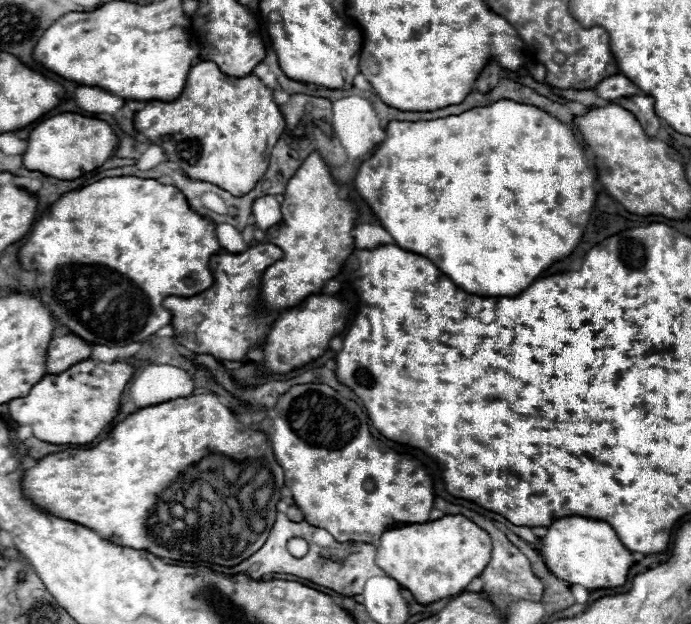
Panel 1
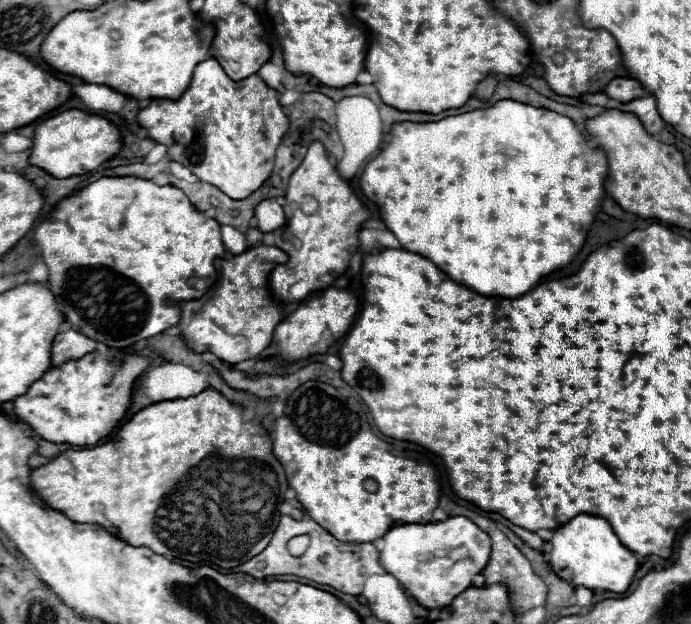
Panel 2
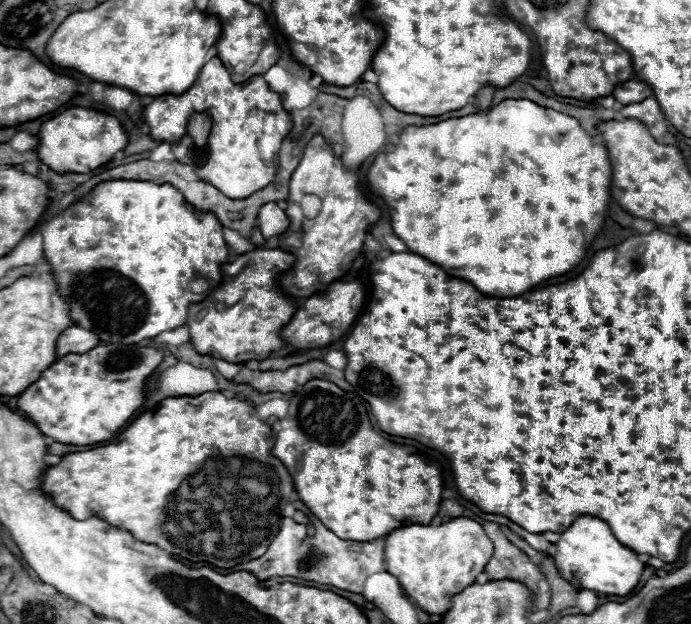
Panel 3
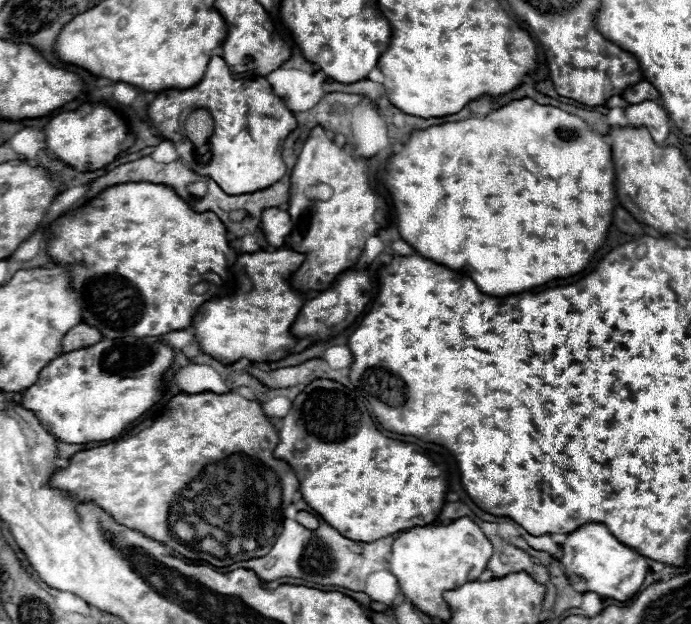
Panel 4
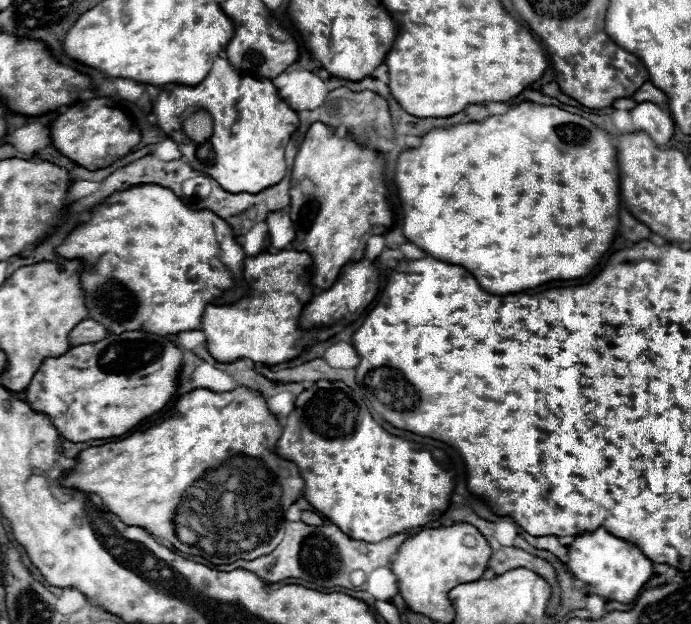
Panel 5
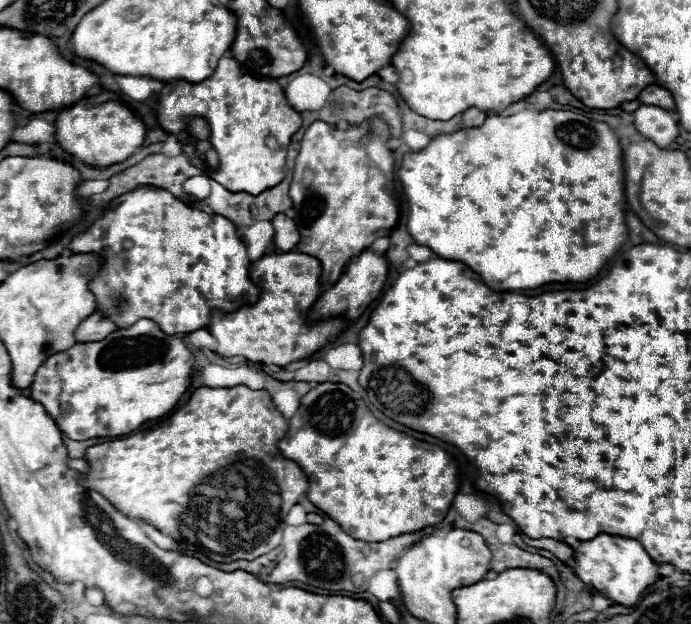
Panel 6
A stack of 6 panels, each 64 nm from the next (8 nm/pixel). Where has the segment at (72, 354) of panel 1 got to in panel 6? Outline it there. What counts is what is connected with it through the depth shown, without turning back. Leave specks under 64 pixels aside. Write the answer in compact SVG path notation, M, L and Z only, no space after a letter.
M92 314L84 322L80 322L74 336L78 342L92 342L92 340L102 340L104 336L112 334L114 330L116 330L116 326L110 320L102 318L100 314Z

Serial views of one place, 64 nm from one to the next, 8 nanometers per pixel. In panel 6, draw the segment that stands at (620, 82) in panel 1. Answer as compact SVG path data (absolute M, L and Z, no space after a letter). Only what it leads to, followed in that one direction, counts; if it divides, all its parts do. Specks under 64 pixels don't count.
M650 84L648 88L644 88L644 92L640 92L638 100L642 104L654 104L654 106L660 106L664 110L672 110L674 112L674 98L668 90L656 86L656 84Z

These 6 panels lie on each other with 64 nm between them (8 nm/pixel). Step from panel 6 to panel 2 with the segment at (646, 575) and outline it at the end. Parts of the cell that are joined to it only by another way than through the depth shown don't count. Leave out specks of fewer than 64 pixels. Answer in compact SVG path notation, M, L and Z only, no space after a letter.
M580 514L560 528L552 530L550 556L548 564L554 574L572 586L584 586L588 590L610 590L610 592L626 592L634 580L634 572L638 570L638 558L632 550L628 550L612 526L604 518Z

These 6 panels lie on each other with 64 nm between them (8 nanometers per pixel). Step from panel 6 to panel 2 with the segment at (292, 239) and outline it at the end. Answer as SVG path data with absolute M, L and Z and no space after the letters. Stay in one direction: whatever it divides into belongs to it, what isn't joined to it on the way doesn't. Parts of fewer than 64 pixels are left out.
M274 198L262 200L262 202L254 208L254 218L258 220L258 222L256 222L256 228L262 230L262 232L272 232L272 230L284 226L284 222L286 222L284 210L282 210L282 206L280 206Z

